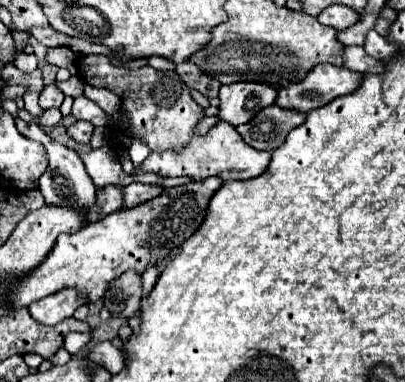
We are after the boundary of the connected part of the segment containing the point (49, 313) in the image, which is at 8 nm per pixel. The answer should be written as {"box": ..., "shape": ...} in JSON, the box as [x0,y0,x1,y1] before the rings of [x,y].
{"box":[29,288,87,326],"shape":[[[63,288],[57,294],[51,294],[51,296],[45,296],[37,302],[33,302],[29,306],[29,312],[37,322],[53,326],[53,324],[59,324],[61,320],[73,316],[73,312],[83,304],[87,304],[87,298],[81,296],[75,288]]]}

